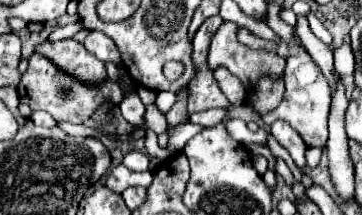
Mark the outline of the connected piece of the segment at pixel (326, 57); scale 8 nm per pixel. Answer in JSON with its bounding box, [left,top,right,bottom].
[296,17,334,89]

